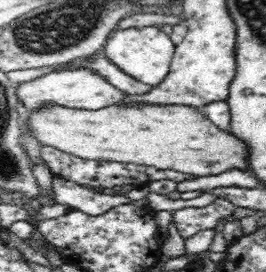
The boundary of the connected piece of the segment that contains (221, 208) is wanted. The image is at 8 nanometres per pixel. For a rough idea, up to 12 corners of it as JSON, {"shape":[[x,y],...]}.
{"shape":[[224,198],[174,212],[180,235],[214,229],[234,204]]}

